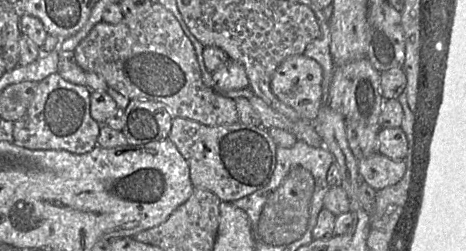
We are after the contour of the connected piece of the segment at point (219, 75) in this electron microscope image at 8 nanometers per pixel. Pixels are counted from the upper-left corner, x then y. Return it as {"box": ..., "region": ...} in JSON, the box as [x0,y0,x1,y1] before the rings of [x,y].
{"box":[201,60,249,94],"region":[[[234,60],[227,63],[210,74],[206,71],[201,62],[202,79],[205,85],[213,87],[218,93],[226,94],[233,90],[242,90],[249,87],[249,80],[244,66]]]}

